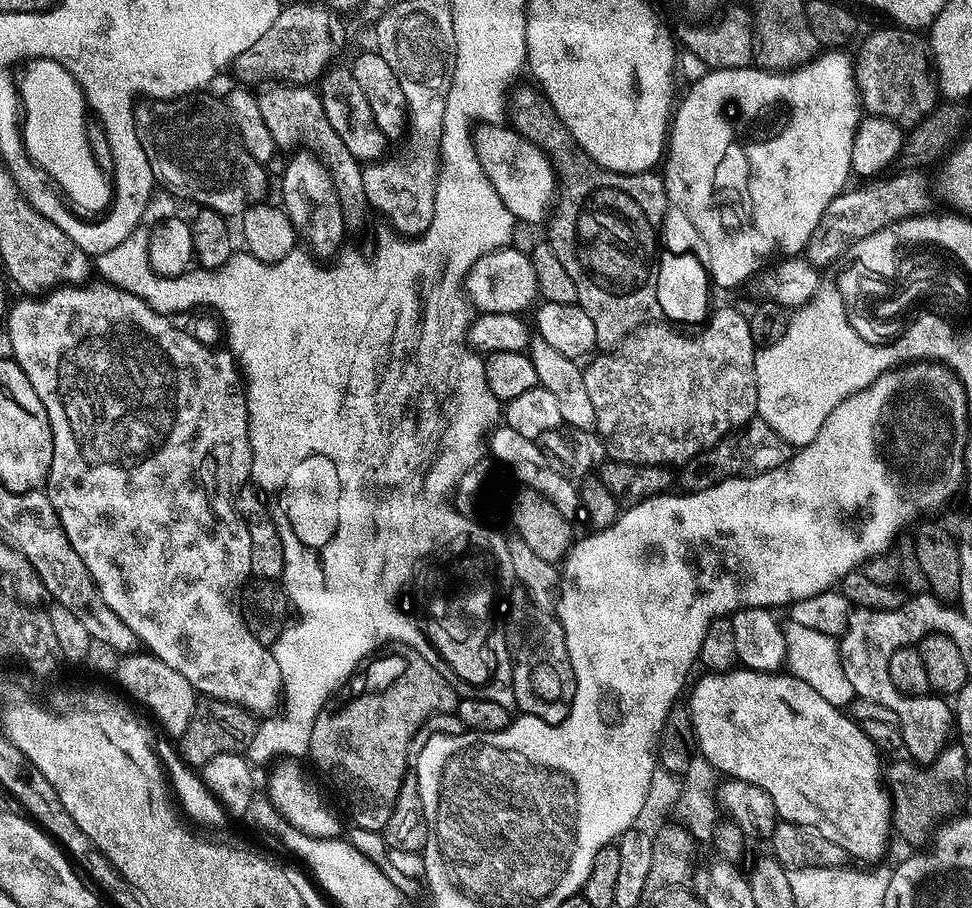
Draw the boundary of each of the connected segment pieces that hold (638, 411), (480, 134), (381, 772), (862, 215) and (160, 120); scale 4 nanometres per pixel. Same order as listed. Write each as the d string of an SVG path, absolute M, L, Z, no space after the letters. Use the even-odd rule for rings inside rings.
M720 308L707 317L706 323L699 329L697 336L679 336L675 332L675 327L664 322L649 322L643 324L637 332L630 333L617 348L605 351L604 356L593 355L587 361L583 369L584 381L586 382L586 394L590 394L590 403L594 406L594 425L599 439L602 441L602 448L613 460L621 460L627 464L663 464L665 466L683 466L690 458L694 458L705 448L711 448L714 444L719 444L732 431L743 429L748 421L757 415L756 403L758 394L756 393L756 375L754 374L754 362L756 361L757 349L750 338L750 326L748 317L736 308Z
M496 122L491 126L480 126L475 129L473 144L478 154L478 162L482 162L482 170L486 170L486 178L490 178L490 186L498 190L498 198L502 198L506 210L510 210L510 214L515 216L521 225L540 223L543 225L549 219L558 196L556 169L553 168L547 152L542 151L537 144L530 142L522 134L518 134L515 128L511 126L503 128L504 126L503 123Z
M411 650L400 652L393 656L377 655L364 676L364 689L352 701L333 712L325 710L316 715L314 730L310 730L307 755L307 759L312 760L313 766L336 787L337 794L344 799L351 823L362 830L379 833L383 833L385 824L390 820L399 787L410 769L407 758L410 740L418 734L419 728L428 718L443 712L455 713L458 703L450 682L446 682L446 678L438 674L438 670L434 670L434 666L422 658L422 654Z
M904 170L897 176L885 175L883 178L872 178L861 188L845 190L826 206L818 226L814 226L814 234L810 234L810 242L806 249L806 258L811 264L835 265L849 246L882 230L886 226L896 224L899 220L909 220L912 216L923 216L929 211L932 196L928 193L928 180L920 170Z
M180 98L175 102L156 102L151 106L153 108L139 109L136 118L136 133L138 134L138 142L142 142L142 150L144 151L144 157L148 159L149 166L152 167L152 174L157 185L165 184L170 191L176 196L181 196L184 200L193 200L196 206L200 208L209 208L215 212L221 212L223 216L229 218L239 217L243 213L245 208L253 208L255 204L261 203L265 199L264 196L268 192L268 176L266 173L265 165L259 164L254 158L250 158L250 154L246 150L246 146L240 140L236 134L236 129L232 123L231 116L228 115L227 103L221 102L220 104L216 100L200 100L195 104L195 99L192 98Z

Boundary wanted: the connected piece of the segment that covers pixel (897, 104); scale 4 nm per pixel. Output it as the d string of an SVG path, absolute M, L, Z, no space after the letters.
M887 26L872 32L854 52L856 70L856 89L860 91L860 103L863 111L869 116L881 116L887 120L895 120L901 128L911 130L929 116L938 103L938 85L936 70L932 62L932 49L929 41L924 40L919 31L899 26Z

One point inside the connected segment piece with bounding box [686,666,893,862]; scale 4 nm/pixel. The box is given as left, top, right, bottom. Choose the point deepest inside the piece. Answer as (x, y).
(768, 728)

